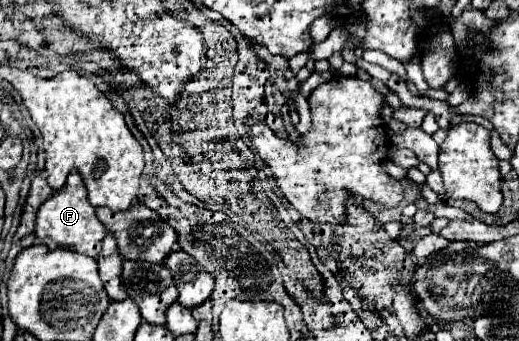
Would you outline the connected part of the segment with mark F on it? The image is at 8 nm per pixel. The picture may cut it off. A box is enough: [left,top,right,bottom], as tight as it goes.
[35,170,107,258]

